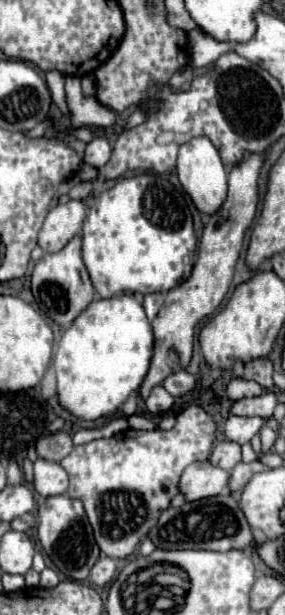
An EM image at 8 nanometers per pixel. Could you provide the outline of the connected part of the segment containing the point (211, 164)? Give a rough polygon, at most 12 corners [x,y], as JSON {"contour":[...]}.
{"contour":[[207,136],[179,148],[177,176],[197,210],[213,214],[227,172]]}

